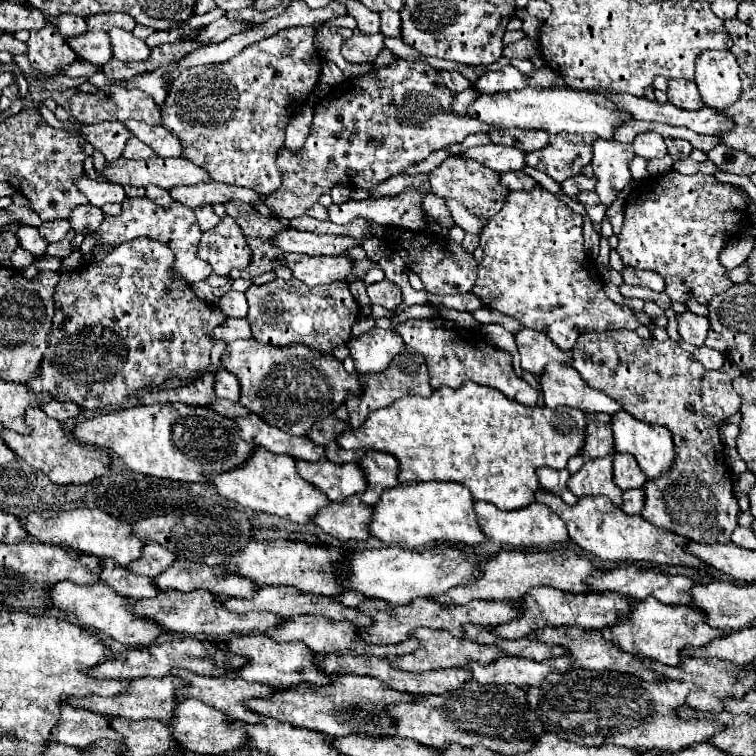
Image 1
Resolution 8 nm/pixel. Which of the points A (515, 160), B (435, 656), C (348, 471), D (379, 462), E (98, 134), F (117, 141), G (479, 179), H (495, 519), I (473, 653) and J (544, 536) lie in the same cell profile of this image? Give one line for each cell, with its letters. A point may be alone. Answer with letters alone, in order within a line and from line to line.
A
B I
C
D
E F
G
H J

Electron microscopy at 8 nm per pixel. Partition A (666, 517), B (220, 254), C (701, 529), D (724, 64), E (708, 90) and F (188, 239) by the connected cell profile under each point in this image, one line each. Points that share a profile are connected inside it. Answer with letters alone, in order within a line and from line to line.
A C
B
D E
F

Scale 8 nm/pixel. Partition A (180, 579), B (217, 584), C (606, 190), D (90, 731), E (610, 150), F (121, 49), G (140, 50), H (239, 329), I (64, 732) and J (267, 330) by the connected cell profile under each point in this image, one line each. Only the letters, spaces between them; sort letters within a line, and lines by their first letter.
A B
C E
D I
F G
H
J

